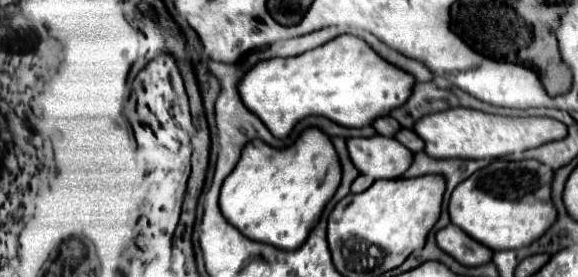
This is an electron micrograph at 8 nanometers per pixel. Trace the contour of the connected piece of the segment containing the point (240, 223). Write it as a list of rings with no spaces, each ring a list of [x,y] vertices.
[[[306,129],[286,149],[274,149],[264,141],[254,139],[244,147],[238,165],[222,183],[220,211],[228,223],[232,223],[242,235],[246,235],[252,241],[268,243],[278,249],[298,249],[306,241],[312,227],[318,223],[324,205],[336,193],[336,187],[340,185],[340,177],[342,177],[342,169],[336,151],[328,135],[324,135],[320,129]]]

